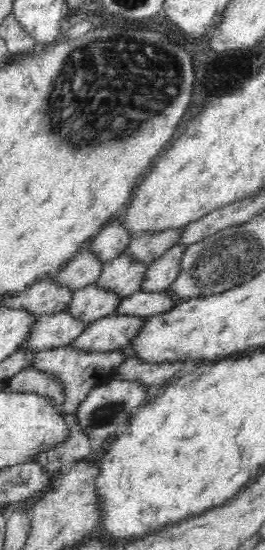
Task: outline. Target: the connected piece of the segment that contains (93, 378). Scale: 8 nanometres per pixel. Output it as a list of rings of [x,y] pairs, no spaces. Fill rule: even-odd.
[[[67,345],[61,348],[47,349],[36,353],[35,367],[56,373],[66,389],[66,398],[62,402],[65,414],[71,418],[77,417],[81,405],[85,403],[89,393],[94,387],[107,381],[113,375],[115,369],[122,366],[127,358],[123,353],[123,348],[116,348],[107,351],[91,351]]]

